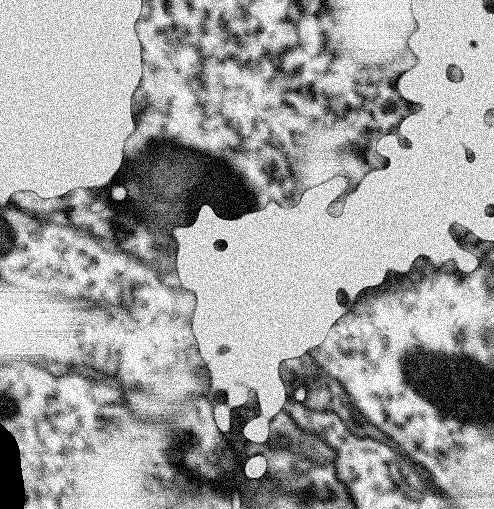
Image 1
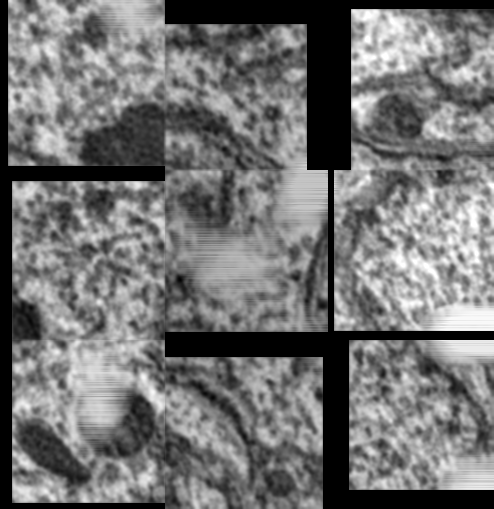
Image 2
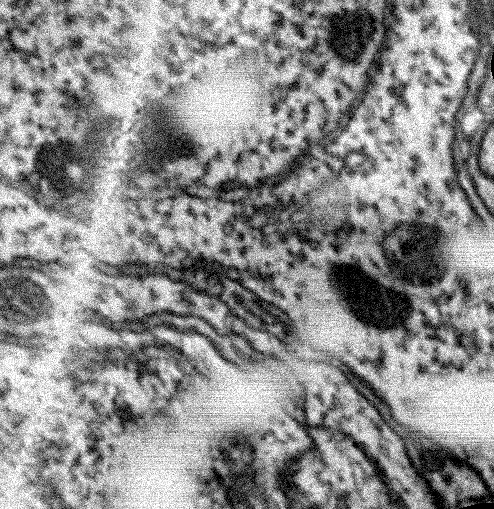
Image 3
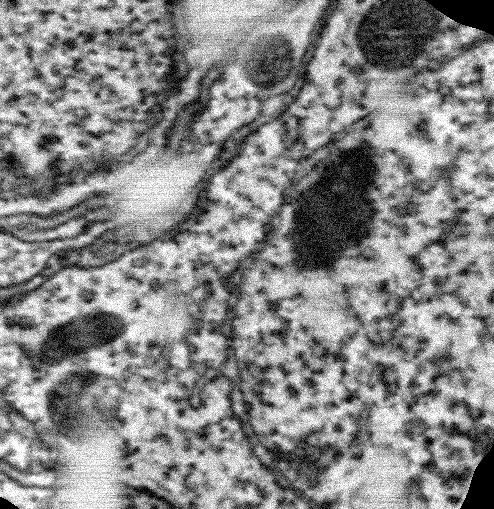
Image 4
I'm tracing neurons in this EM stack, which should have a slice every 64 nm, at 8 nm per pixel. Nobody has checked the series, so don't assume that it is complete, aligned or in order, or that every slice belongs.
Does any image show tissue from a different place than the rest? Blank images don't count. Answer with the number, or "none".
none

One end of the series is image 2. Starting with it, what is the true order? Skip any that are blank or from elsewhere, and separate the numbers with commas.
2, 4, 3, 1

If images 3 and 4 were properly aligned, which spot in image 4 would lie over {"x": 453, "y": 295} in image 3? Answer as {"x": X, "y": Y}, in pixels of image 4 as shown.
{"x": 29, "y": 413}

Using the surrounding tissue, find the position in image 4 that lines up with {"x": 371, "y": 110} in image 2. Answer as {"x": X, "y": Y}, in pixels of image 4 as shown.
{"x": 290, "y": 48}

